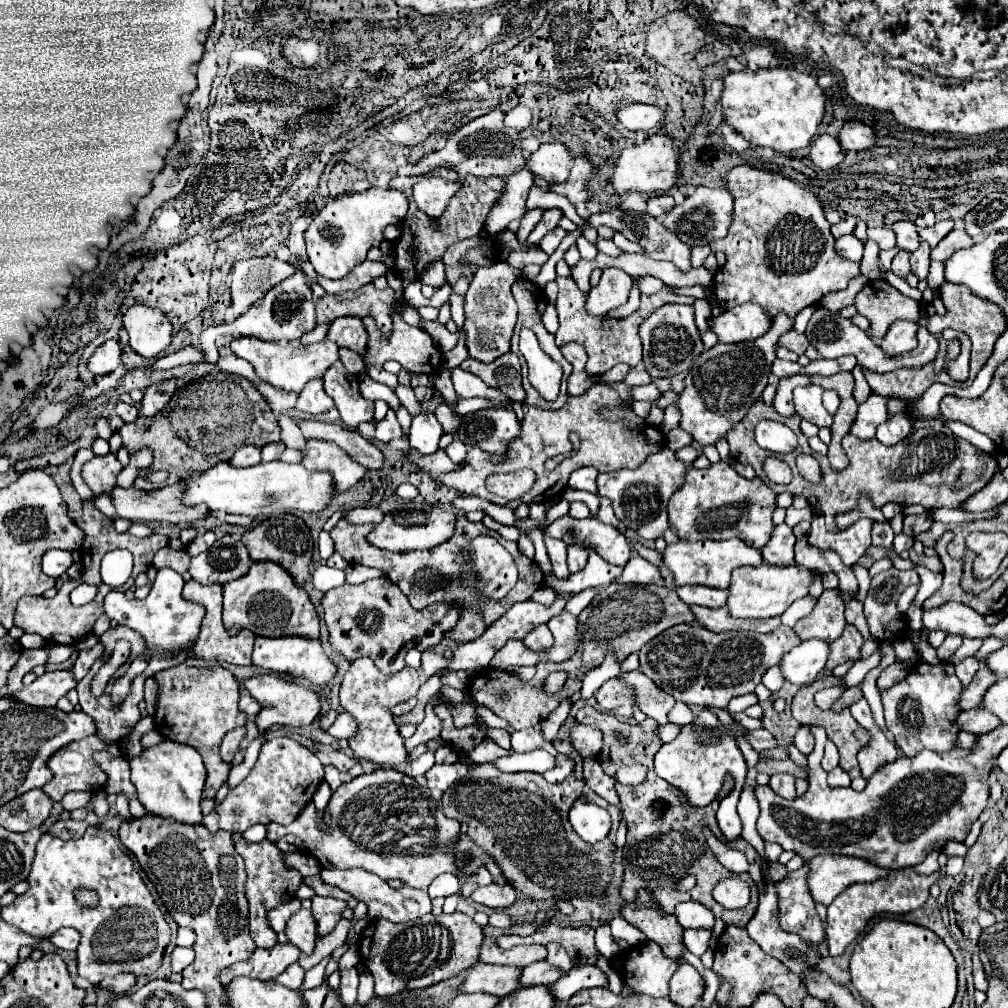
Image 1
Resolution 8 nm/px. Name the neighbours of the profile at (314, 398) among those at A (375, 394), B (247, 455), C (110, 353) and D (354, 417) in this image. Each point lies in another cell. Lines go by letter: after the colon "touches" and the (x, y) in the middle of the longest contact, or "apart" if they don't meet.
A: apart
B: apart
C: apart
D: touches (327, 393)

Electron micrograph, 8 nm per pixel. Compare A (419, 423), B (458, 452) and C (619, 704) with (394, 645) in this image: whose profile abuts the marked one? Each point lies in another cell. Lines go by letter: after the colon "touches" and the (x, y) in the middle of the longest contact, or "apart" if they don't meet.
A: apart
B: apart
C: apart

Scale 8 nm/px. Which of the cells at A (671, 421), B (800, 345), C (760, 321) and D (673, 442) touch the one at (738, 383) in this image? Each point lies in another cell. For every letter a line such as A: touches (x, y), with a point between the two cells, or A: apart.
A: touches (679, 413)
B: touches (780, 335)
C: touches (747, 340)
D: touches (688, 432)

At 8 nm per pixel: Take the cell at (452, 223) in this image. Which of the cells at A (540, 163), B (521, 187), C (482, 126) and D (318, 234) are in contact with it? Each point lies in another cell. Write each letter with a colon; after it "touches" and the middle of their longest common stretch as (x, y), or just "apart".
A: apart
B: touches (494, 204)
C: touches (482, 176)
D: touches (406, 212)

